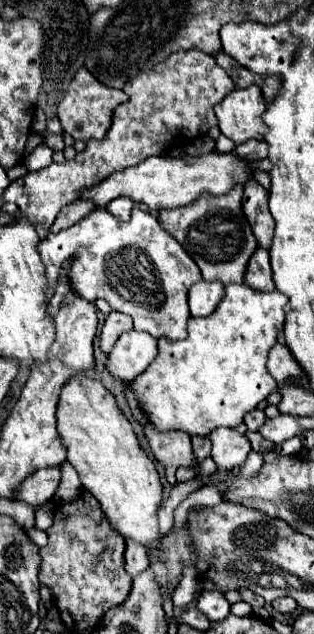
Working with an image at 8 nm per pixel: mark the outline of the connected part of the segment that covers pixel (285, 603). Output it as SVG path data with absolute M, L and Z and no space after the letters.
M277 598L271 602L271 606L281 614L291 614L297 608L297 604L291 598Z

